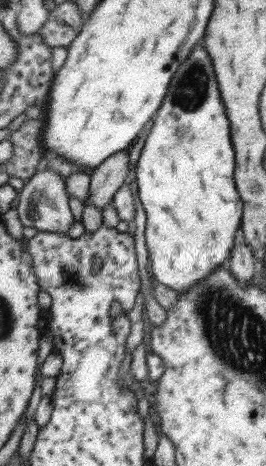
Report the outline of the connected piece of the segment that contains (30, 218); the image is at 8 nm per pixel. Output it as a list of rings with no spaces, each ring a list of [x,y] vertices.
[[[54,170],[37,172],[31,180],[25,181],[25,187],[19,193],[18,215],[23,226],[37,228],[41,232],[58,232],[66,234],[74,224],[75,218],[70,207],[68,184],[64,175]]]

